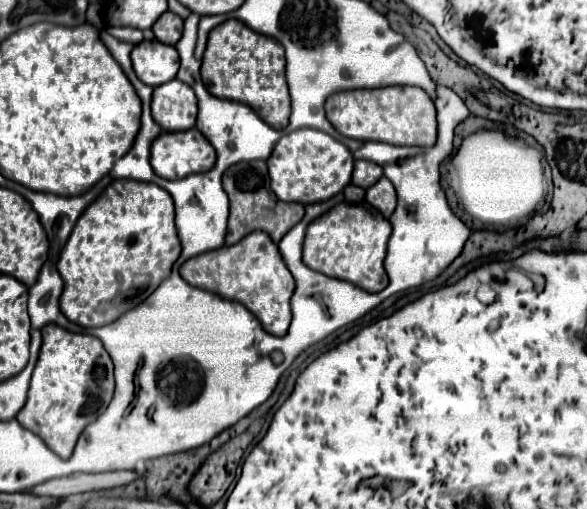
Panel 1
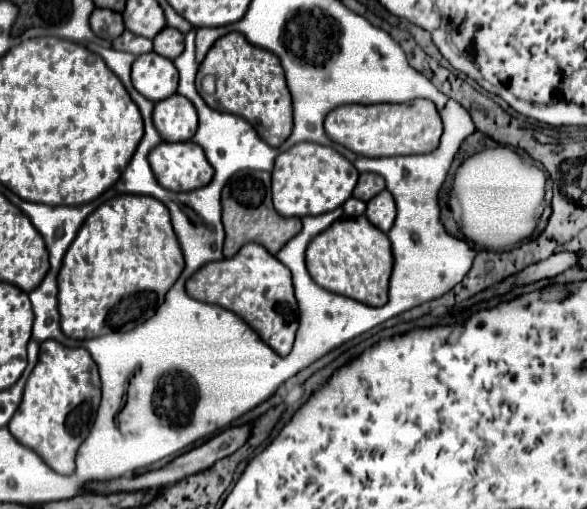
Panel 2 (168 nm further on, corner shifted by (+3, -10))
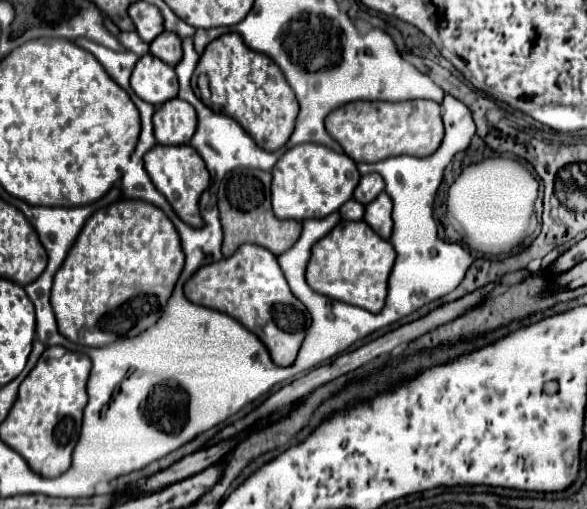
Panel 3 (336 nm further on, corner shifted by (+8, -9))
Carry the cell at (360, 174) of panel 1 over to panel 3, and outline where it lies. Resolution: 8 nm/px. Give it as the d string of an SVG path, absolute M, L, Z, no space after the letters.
M370 173L364 175L360 179L360 185L354 191L354 199L360 201L362 205L368 205L370 201L374 201L380 193L384 191L384 179L378 173Z

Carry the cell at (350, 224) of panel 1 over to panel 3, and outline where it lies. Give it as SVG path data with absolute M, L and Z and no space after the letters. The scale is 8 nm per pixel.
M342 221L330 235L312 247L312 257L306 269L308 285L322 295L344 303L380 313L386 301L388 275L394 267L396 251L390 241L376 235L364 221Z

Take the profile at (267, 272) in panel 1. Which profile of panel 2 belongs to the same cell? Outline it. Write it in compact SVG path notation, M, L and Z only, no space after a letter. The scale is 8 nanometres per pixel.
M245 244L233 258L205 264L187 280L185 290L199 302L217 304L241 316L277 354L287 356L291 352L299 320L291 272L261 244Z

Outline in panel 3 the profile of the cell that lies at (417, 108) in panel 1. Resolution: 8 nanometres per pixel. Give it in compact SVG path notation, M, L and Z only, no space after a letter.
M424 99L410 103L346 103L326 117L326 129L356 163L378 163L394 155L428 157L440 147L444 137L440 105Z

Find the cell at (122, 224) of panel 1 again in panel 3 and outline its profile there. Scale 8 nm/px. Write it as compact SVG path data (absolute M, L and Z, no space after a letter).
M122 199L96 211L54 275L50 303L60 333L86 347L140 335L160 319L182 267L178 231L156 205Z

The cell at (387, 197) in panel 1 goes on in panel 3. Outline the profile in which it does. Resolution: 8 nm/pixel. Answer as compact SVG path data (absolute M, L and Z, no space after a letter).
M380 193L370 205L366 205L364 221L384 239L392 233L392 199L386 193Z

